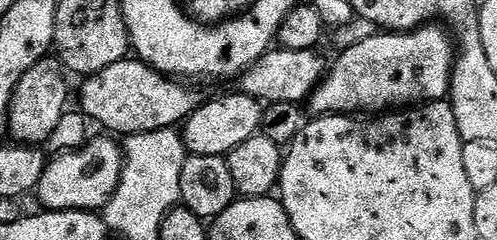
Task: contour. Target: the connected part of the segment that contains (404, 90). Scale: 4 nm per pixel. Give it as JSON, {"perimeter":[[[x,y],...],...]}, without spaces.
{"perimeter":[[[426,24],[404,32],[373,33],[377,34],[347,47],[334,62],[332,59],[325,77],[307,99],[308,109],[310,111],[313,109],[314,115],[380,116],[398,108],[412,108],[427,102],[440,102],[448,95],[450,76],[453,74],[455,44],[450,31],[444,25]]]}

